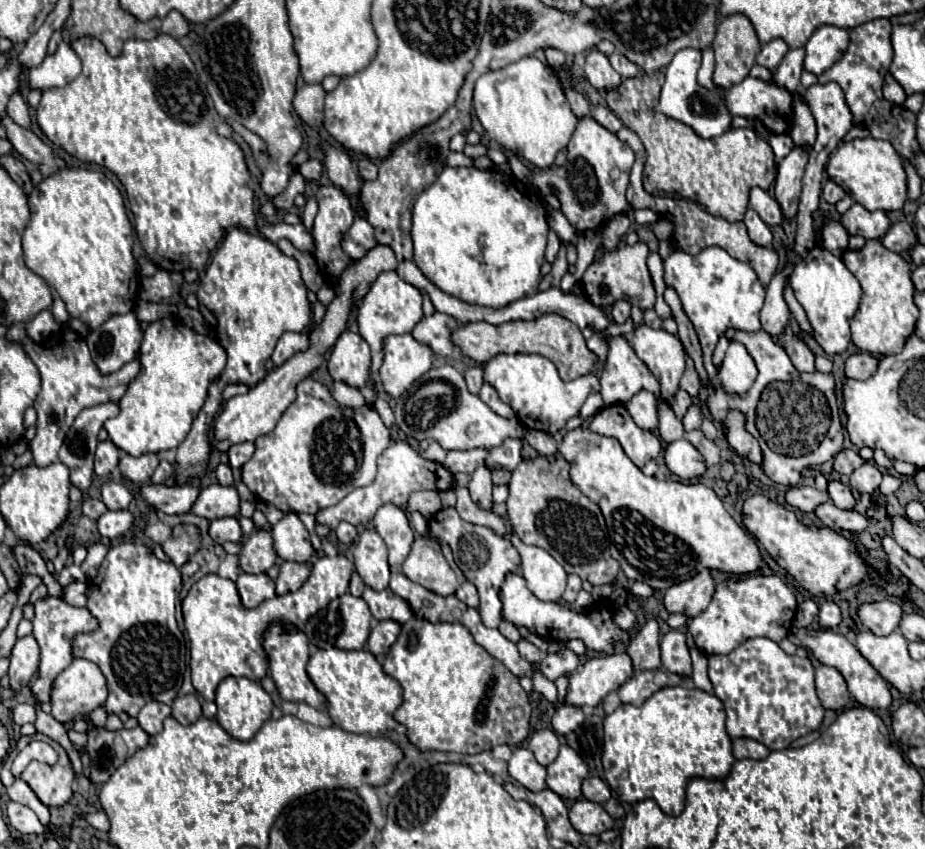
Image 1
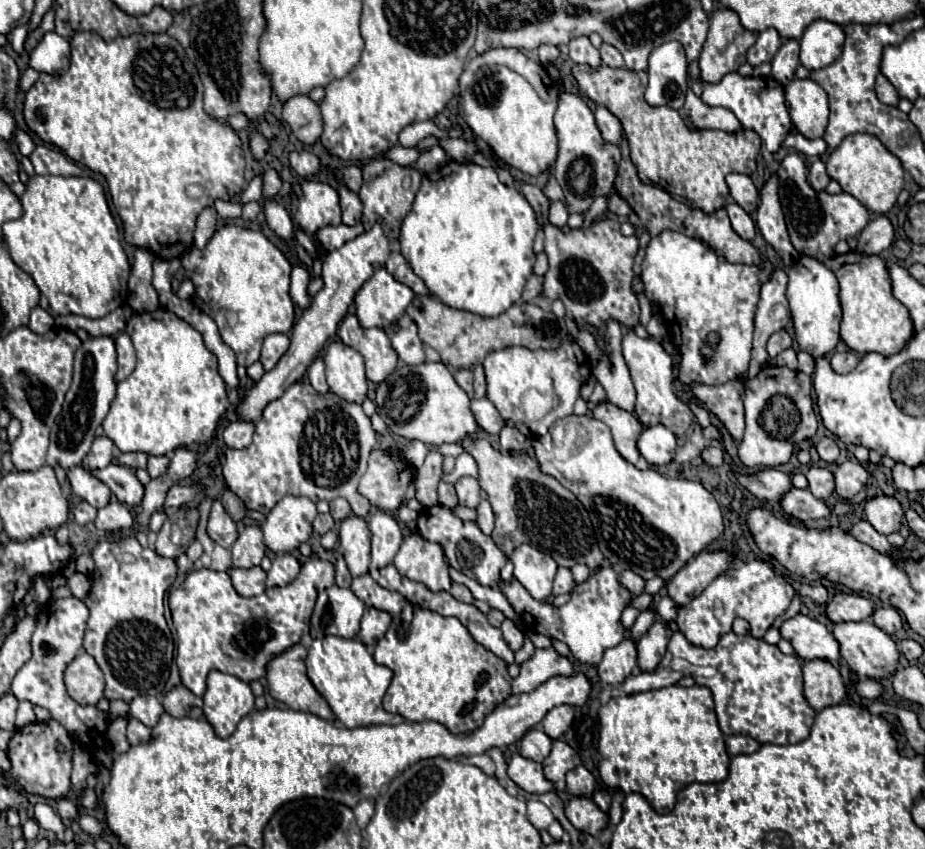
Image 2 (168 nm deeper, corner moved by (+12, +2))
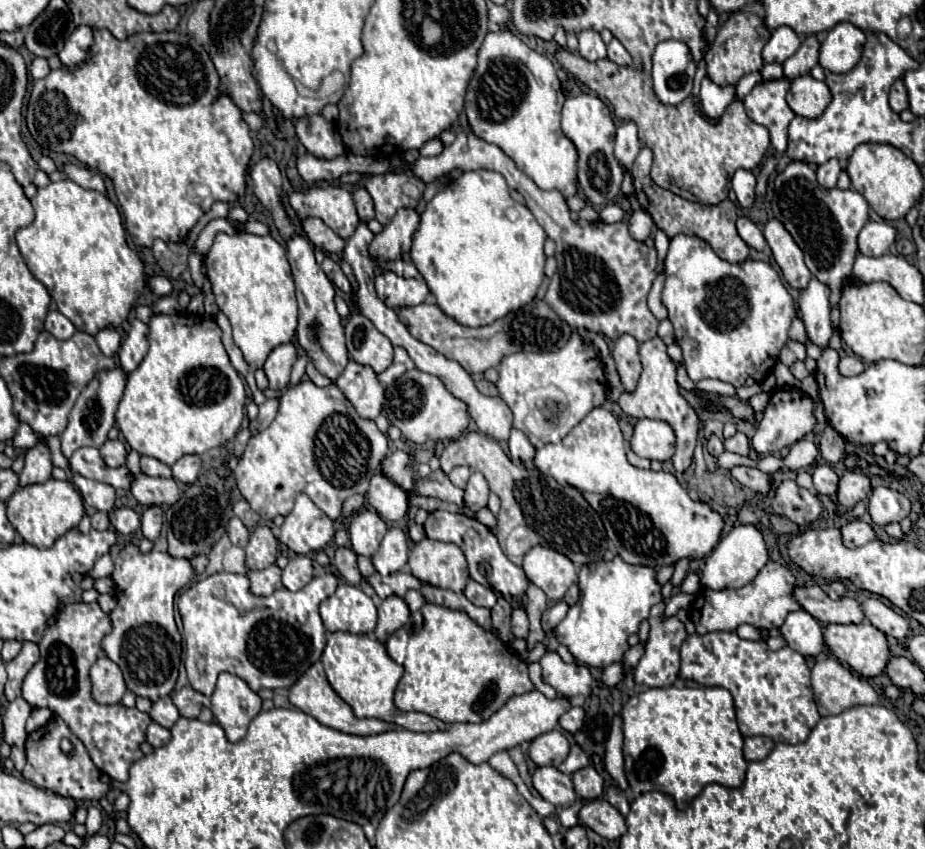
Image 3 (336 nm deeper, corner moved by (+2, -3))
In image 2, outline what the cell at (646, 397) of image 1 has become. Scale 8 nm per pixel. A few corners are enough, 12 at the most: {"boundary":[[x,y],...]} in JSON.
{"boundary":[[619,322],[605,324],[593,374],[607,400],[635,412],[635,386],[621,354]]}

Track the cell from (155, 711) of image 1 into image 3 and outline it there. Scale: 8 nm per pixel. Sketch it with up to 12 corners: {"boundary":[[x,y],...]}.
{"boundary":[[171,697],[153,703],[151,719],[173,727],[181,717]]}

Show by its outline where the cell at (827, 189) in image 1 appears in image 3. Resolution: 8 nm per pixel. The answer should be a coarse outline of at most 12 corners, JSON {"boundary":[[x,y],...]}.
{"boundary":[[837,159],[817,167],[817,181],[831,189],[837,185],[841,165]]}

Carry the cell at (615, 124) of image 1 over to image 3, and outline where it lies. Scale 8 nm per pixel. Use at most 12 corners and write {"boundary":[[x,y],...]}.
{"boundary":[[621,123],[615,135],[615,159],[629,171],[639,151],[637,125]]}

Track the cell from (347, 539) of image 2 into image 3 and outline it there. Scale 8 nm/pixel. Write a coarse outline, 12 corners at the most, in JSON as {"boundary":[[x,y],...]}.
{"boundary":[[363,509],[349,523],[353,551],[373,557],[387,525]]}

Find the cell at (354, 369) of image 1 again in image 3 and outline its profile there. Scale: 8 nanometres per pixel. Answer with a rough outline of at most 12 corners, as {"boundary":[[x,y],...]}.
{"boundary":[[349,359],[335,383],[363,419],[381,413],[385,389]]}

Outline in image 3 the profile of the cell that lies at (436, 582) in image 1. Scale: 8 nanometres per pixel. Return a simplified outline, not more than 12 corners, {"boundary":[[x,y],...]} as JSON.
{"boundary":[[423,539],[409,569],[439,589],[463,593],[469,569],[455,543]]}

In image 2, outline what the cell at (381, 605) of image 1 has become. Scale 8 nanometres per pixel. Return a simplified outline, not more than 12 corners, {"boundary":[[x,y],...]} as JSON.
{"boundary":[[369,574],[355,578],[351,590],[367,608],[397,616],[399,592],[381,588]]}

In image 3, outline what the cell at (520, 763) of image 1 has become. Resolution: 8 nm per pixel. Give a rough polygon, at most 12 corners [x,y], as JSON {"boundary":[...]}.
{"boundary":[[539,767],[533,787],[557,809],[577,799],[571,779],[557,767]]}

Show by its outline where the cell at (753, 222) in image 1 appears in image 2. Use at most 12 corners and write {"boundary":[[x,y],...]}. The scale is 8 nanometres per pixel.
{"boundary":[[733,200],[725,206],[733,230],[743,240],[753,240],[757,230],[749,216]]}

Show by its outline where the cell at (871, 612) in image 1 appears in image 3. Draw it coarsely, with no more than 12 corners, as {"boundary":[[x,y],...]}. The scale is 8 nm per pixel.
{"boundary":[[793,587],[803,611],[825,623],[863,623],[859,601]]}

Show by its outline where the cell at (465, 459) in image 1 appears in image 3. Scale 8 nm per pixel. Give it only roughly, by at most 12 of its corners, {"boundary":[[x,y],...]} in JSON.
{"boundary":[[455,467],[449,473],[453,485],[465,489],[469,467]]}

